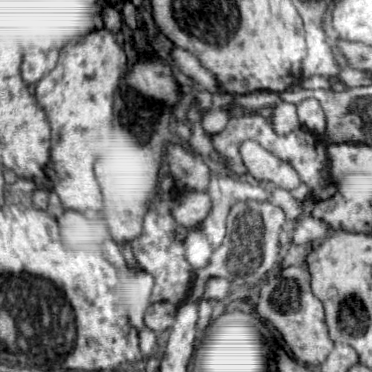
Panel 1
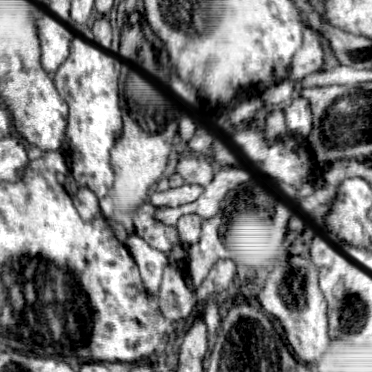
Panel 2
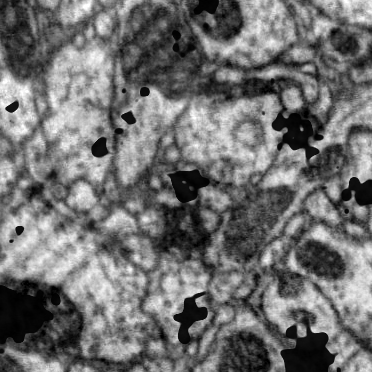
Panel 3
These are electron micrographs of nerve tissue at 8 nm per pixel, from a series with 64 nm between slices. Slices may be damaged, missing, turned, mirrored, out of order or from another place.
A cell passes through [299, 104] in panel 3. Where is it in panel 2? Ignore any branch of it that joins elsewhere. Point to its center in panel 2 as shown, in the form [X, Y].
[275, 127]

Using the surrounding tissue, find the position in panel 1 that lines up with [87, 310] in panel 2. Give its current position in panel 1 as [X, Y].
[71, 321]

